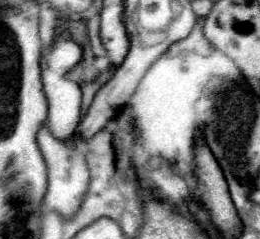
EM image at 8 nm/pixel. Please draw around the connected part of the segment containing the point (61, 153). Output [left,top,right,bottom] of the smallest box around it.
[37,127,89,219]

